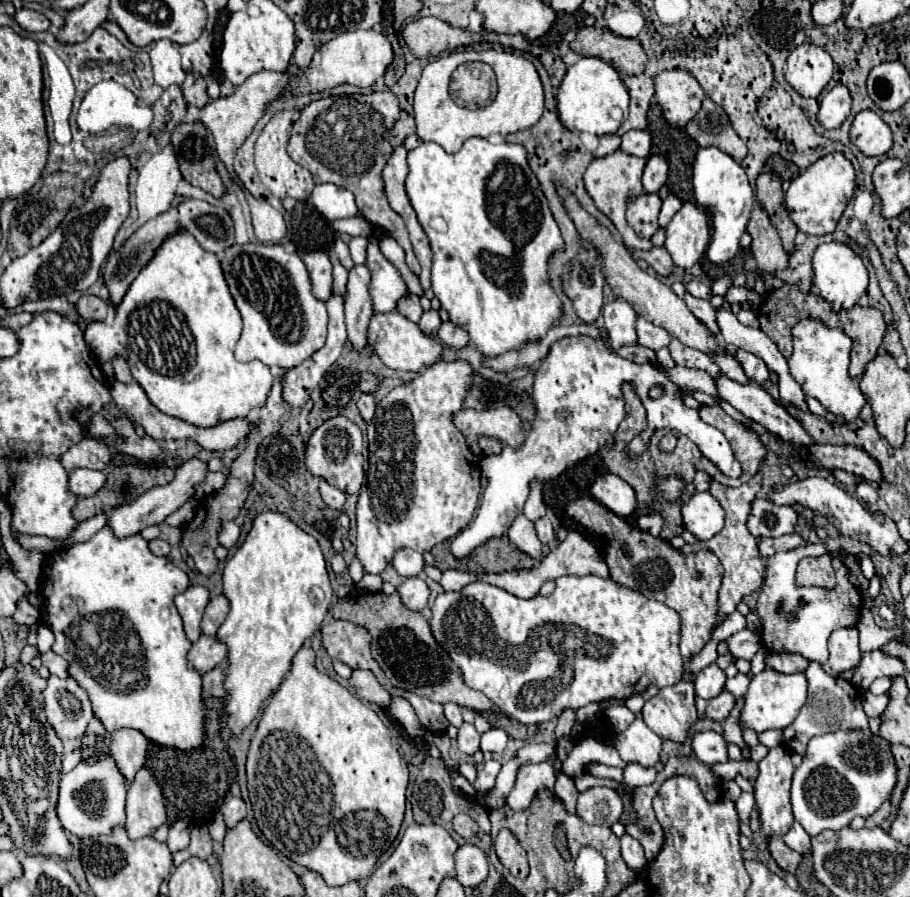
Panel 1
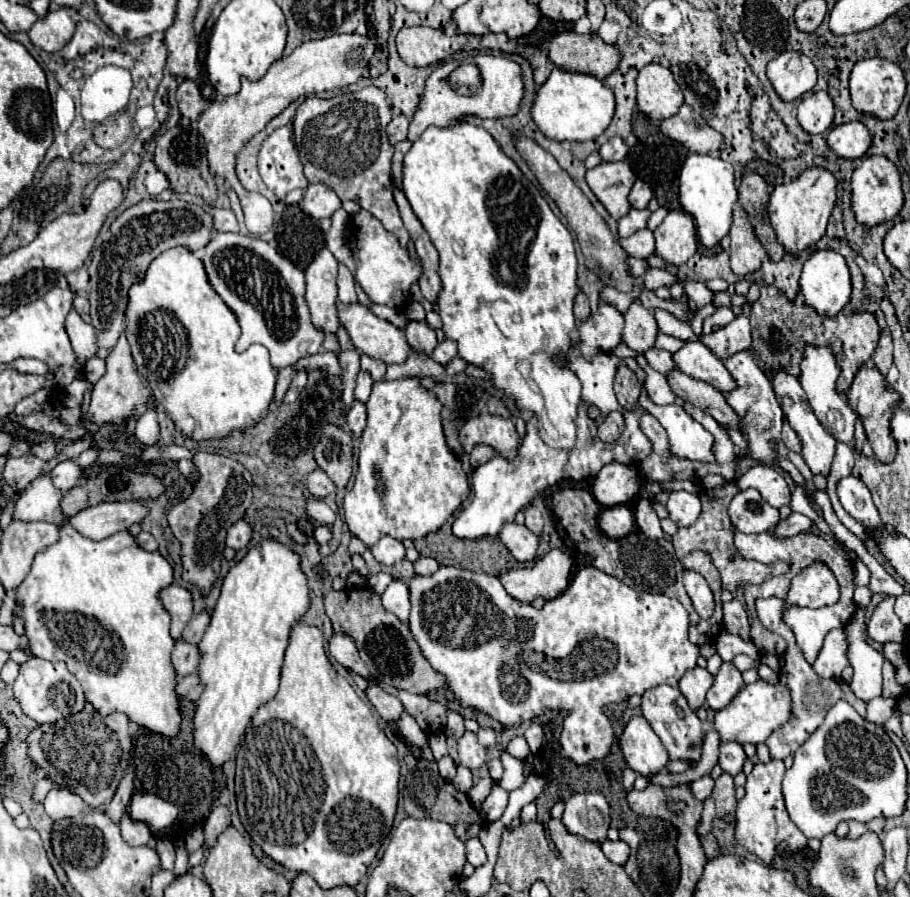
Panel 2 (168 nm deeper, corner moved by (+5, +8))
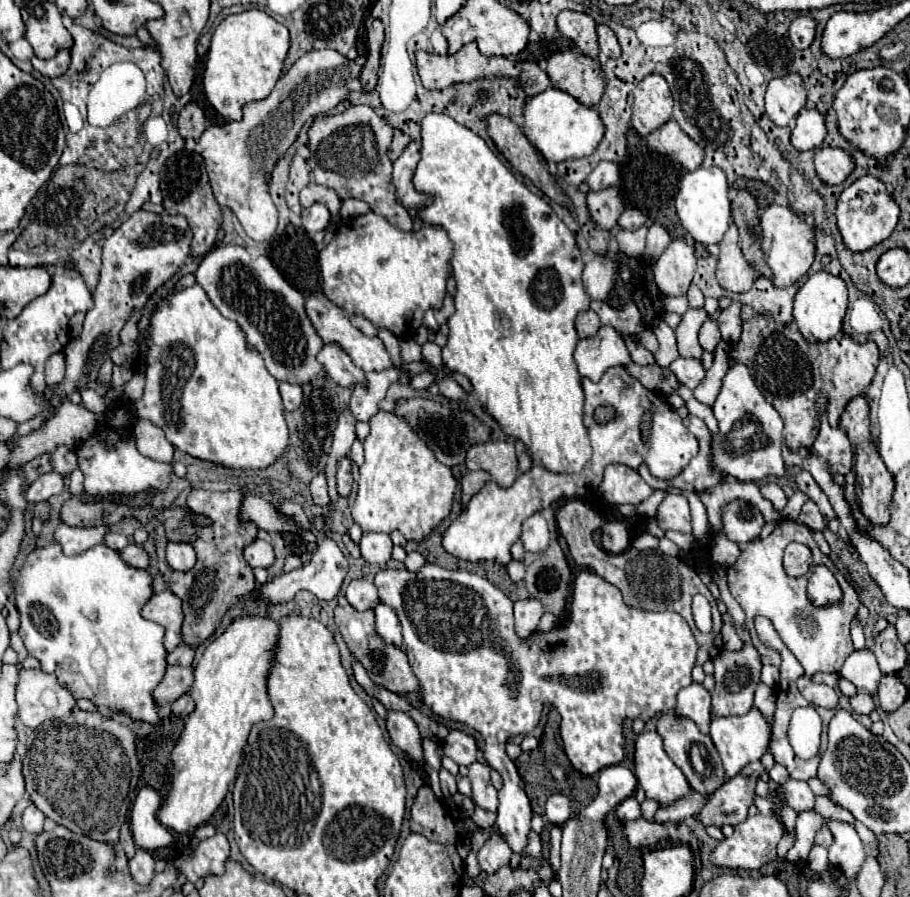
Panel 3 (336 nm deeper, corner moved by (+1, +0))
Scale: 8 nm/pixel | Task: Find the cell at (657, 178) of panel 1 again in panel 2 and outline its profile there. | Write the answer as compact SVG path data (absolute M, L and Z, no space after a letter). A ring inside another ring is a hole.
M638 179L628 195L630 199L630 207L632 209L646 209L648 207L648 201L652 199L652 189L648 183L644 183L642 179Z

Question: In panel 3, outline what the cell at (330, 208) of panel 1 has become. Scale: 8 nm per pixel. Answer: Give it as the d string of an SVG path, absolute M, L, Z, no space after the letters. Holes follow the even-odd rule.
M314 203L312 207L302 211L302 227L306 231L322 231L330 223L330 211L322 203Z

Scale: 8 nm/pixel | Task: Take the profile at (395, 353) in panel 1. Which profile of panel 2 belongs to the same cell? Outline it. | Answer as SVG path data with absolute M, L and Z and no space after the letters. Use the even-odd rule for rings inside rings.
M338 301L338 303L336 303L336 313L338 313L340 323L342 323L344 329L348 331L348 337L350 337L352 345L354 345L360 353L364 353L364 355L368 355L368 357L372 357L372 359L380 359L380 361L384 361L386 365L390 365L390 363L404 363L404 361L408 359L408 355L412 353L410 347L408 347L408 343L406 343L406 335L404 335L402 329L394 327L392 323L388 323L388 321L384 321L384 319L378 319L370 309L362 307L360 303L346 305L346 303L340 303L340 301Z

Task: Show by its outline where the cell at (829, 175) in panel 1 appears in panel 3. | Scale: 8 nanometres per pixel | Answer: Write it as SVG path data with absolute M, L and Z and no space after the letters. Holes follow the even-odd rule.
M770 205L768 209L764 209L764 213L760 215L760 225L762 225L762 237L764 237L764 255L766 255L766 263L772 269L772 281L776 287L788 287L794 285L798 279L802 279L812 261L814 261L814 253L816 253L816 227L812 221L808 221L808 217L792 211L790 207L784 205Z

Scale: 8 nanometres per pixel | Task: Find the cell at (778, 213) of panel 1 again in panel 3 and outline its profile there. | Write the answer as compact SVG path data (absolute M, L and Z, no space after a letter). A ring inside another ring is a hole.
M740 189L736 199L732 199L732 217L740 229L740 247L746 259L754 265L754 269L770 279L772 271L762 251L762 227L758 219L758 209L760 207L756 197L746 189Z

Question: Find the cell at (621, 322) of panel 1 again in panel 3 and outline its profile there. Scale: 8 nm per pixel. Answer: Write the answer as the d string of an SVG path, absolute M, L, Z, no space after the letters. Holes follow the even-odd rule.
M604 325L596 335L578 341L574 359L582 377L598 381L606 369L630 363L630 353L624 337L614 327Z

